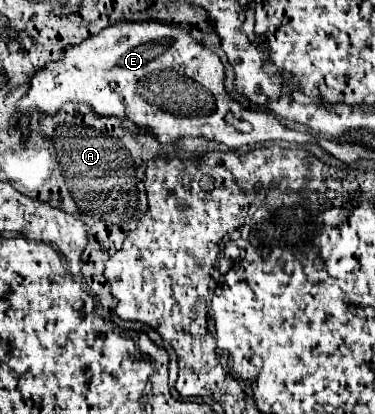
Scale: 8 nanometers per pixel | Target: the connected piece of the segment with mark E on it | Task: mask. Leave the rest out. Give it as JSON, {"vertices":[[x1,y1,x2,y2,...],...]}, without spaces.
{"vertices":[[114,21,82,45,68,47,60,61,38,71,18,109,26,113,28,107,36,107,56,113,66,101,86,101,102,117,130,119,150,129,162,145,186,137,214,139,230,149,260,143,260,139,286,139,294,145,316,141,308,133,284,127,272,113,246,109,228,95,224,77,220,57,194,41,186,29,162,21]]}

